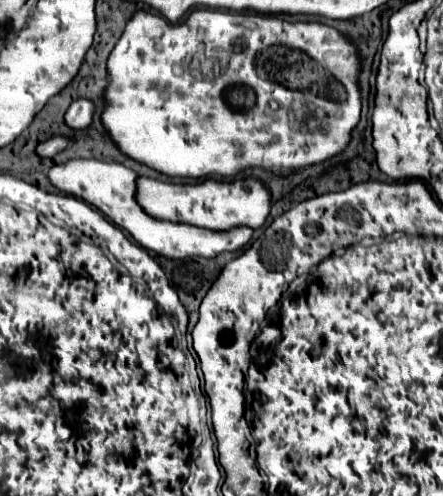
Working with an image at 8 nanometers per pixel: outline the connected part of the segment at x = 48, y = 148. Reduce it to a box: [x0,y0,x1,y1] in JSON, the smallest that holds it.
[35,136,69,158]

